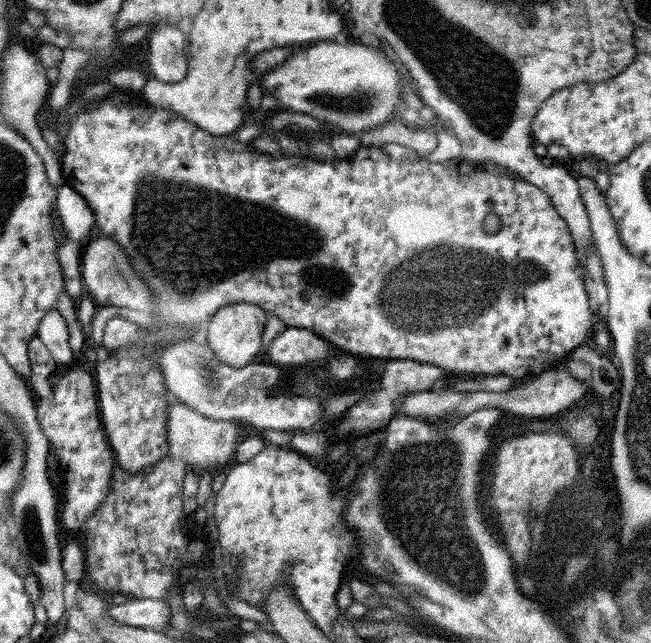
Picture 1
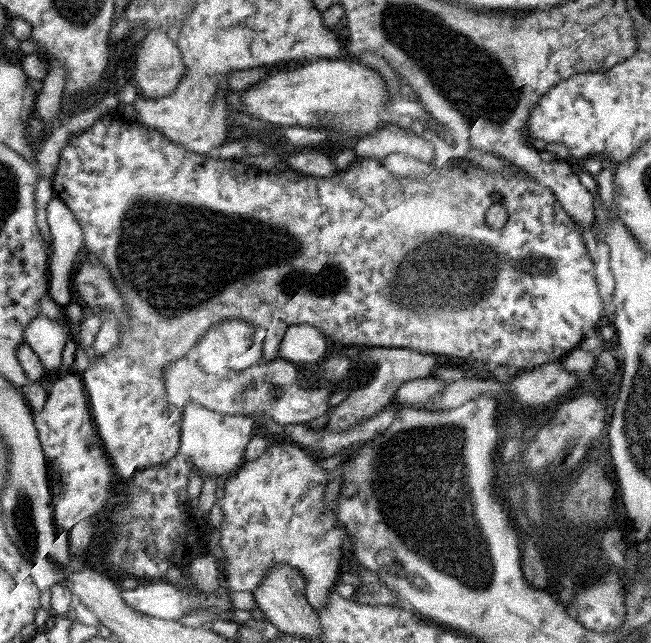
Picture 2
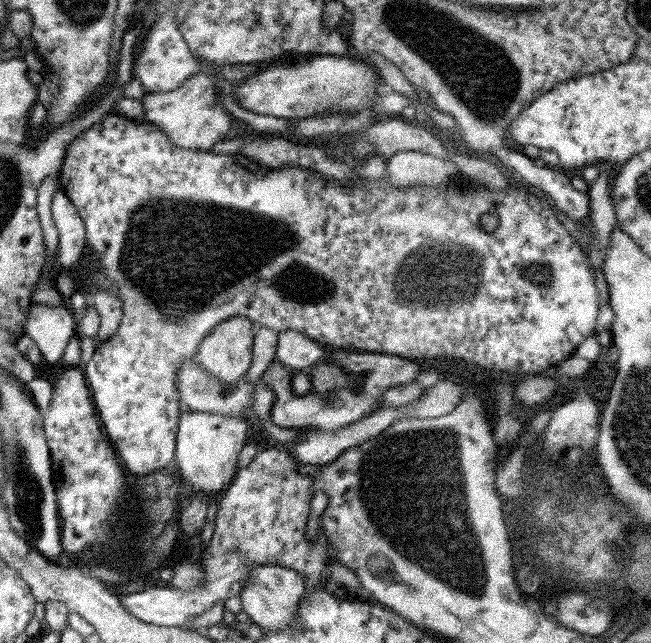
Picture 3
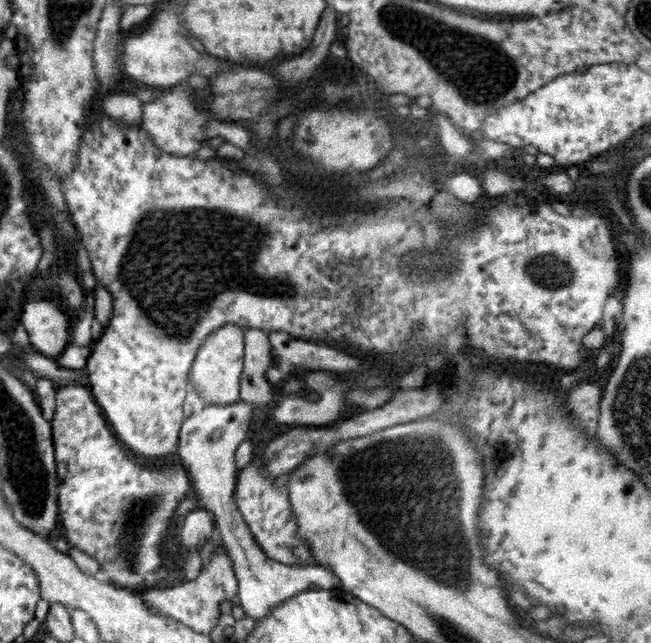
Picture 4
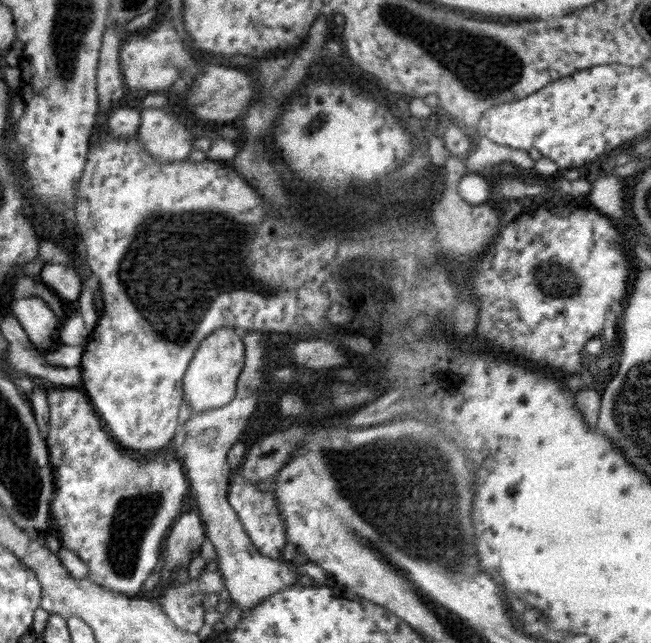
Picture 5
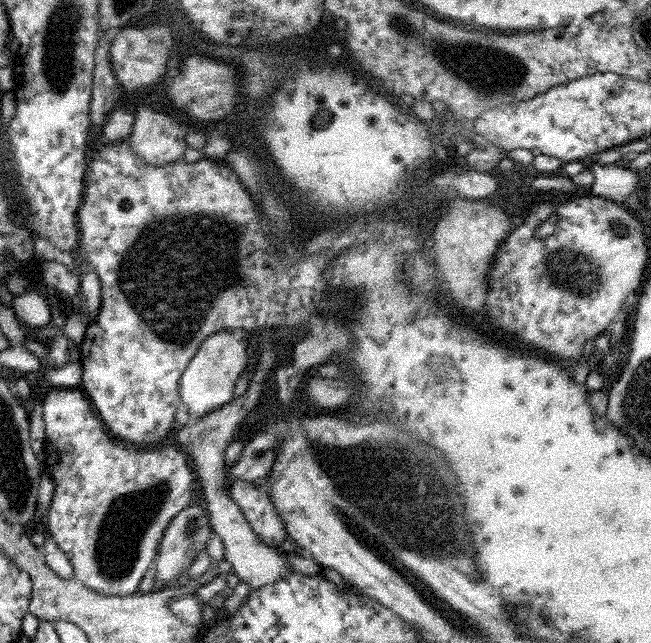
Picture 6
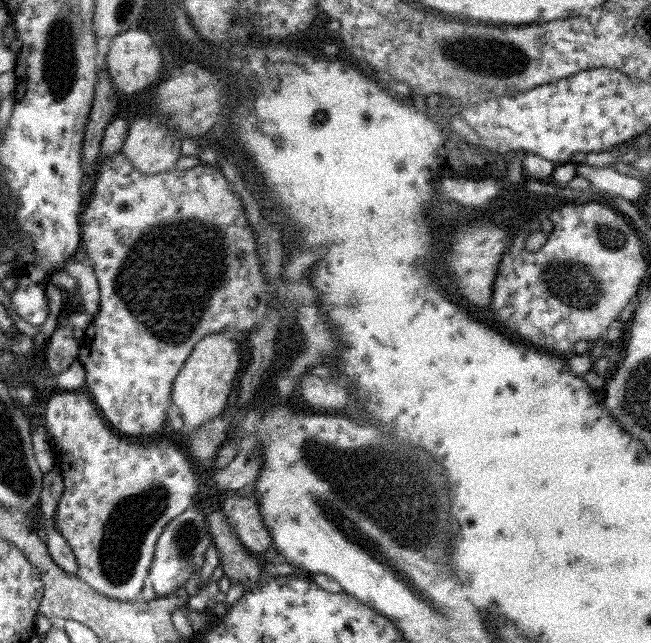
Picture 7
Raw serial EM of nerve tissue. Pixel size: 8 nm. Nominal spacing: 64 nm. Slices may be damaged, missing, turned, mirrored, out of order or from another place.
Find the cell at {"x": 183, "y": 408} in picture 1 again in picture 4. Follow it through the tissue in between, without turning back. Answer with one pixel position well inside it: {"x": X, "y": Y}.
{"x": 206, "y": 447}

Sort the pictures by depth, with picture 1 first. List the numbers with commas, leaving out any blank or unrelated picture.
1, 2, 3, 4, 5, 6, 7

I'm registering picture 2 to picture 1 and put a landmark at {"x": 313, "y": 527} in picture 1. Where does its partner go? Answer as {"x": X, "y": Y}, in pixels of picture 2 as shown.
{"x": 317, "y": 521}

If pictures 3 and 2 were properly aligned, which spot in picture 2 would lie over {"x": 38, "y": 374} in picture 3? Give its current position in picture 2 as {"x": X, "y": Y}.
{"x": 32, "y": 380}

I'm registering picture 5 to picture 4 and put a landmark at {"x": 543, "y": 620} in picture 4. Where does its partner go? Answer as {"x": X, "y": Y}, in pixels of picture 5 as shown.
{"x": 544, "y": 616}

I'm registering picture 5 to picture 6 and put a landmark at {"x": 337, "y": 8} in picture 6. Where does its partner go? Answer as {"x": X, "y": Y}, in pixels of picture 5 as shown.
{"x": 333, "y": 7}

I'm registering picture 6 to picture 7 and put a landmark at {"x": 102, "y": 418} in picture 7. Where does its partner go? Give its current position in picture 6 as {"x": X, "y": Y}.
{"x": 100, "y": 417}

